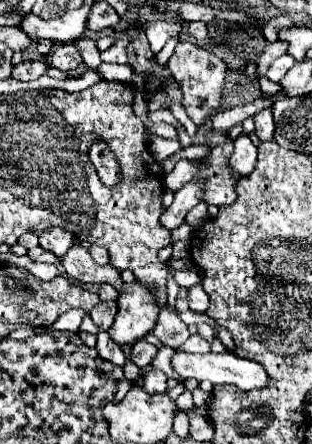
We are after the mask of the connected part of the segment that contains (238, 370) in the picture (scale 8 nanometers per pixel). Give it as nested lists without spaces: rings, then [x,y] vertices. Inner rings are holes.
[[[232,352],[222,354],[174,354],[172,356],[174,370],[186,380],[196,378],[198,382],[208,380],[212,384],[232,384],[240,390],[260,390],[266,388],[270,376],[264,366],[246,358],[238,358]]]

